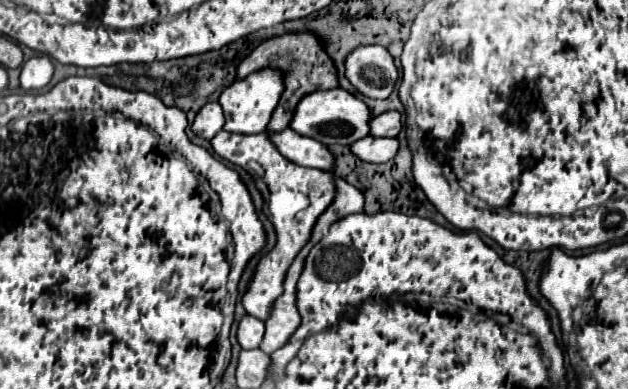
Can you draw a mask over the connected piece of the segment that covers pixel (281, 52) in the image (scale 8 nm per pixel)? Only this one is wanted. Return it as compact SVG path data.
M289 33L283 37L273 37L265 43L261 43L259 47L255 47L241 63L239 63L239 73L237 79L245 79L249 73L253 71L261 71L265 67L277 69L283 73L283 85L285 91L281 93L279 105L273 111L273 117L269 121L269 129L271 131L283 131L289 127L289 121L293 117L295 105L299 103L301 97L305 97L307 93L319 91L319 89L331 89L337 87L337 75L335 75L335 67L331 65L327 53L323 53L323 49L319 49L319 41L315 41L315 37L311 37L311 33Z

